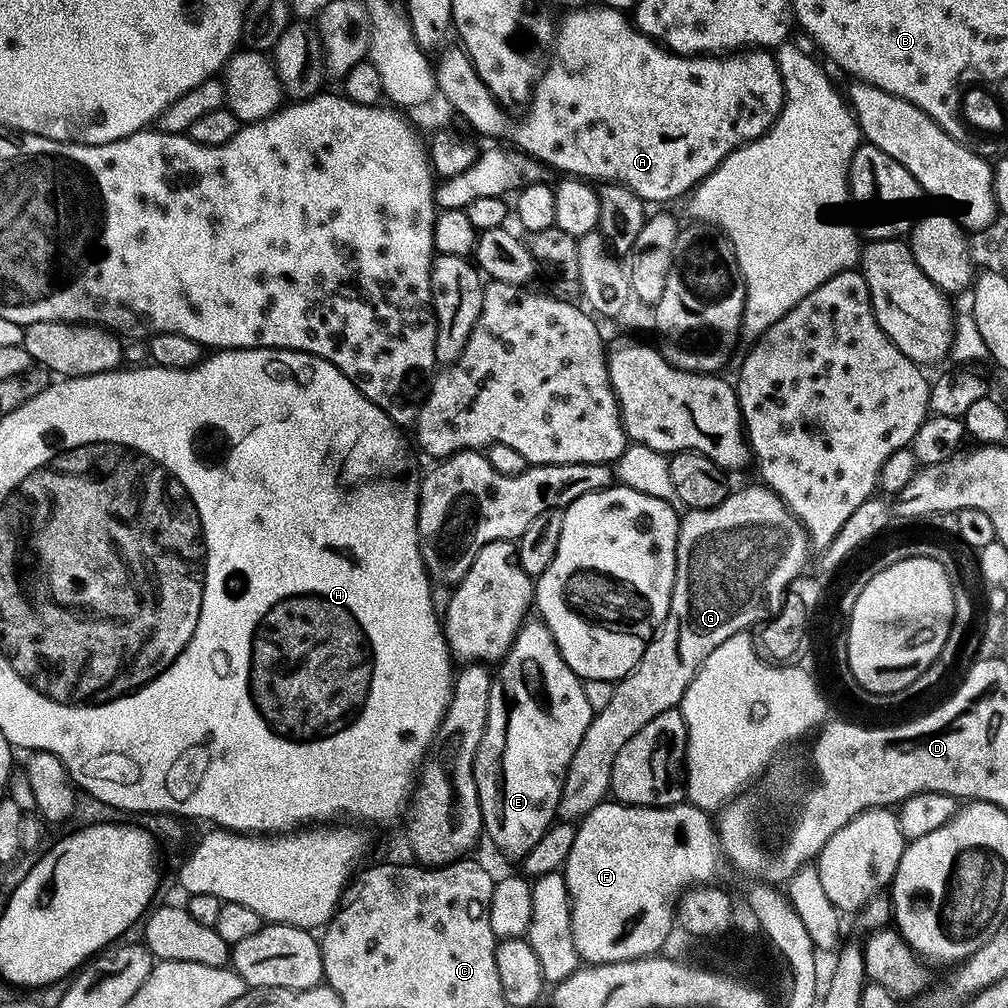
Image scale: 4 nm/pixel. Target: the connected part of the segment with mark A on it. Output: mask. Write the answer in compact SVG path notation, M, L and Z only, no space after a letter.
M585 6L583 8L574 8L567 13L568 16L564 21L559 21L556 30L556 39L550 49L550 59L547 61L546 67L541 71L539 80L536 81L532 89L532 98L528 101L526 107L523 109L524 117L517 122L512 128L512 140L517 149L523 152L525 156L532 157L533 160L540 161L541 165L547 166L548 164L552 168L557 168L560 174L567 174L572 178L583 178L588 182L603 182L606 184L621 184L623 188L628 188L635 196L642 201L651 202L653 200L656 206L660 206L663 200L676 200L687 197L691 193L692 189L700 183L704 177L709 176L715 168L723 162L729 154L736 148L742 147L744 144L748 144L751 140L756 140L762 134L766 134L770 130L770 126L778 118L778 114L782 110L784 105L784 79L782 74L778 70L778 62L775 55L771 51L765 50L761 47L749 47L747 50L741 51L739 54L705 54L705 55L680 55L677 52L669 51L668 48L661 43L657 43L656 40L649 37L646 33L641 32L633 23L631 19L628 20L623 11L618 8L605 8L603 6L597 6L597 8L591 8L591 6Z

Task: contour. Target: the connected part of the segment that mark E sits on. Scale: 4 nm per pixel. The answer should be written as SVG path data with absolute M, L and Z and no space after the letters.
M528 618L521 624L514 642L508 647L508 653L503 660L499 661L491 679L488 721L485 724L485 733L482 734L481 745L478 746L477 750L476 764L473 767L473 773L476 776L477 794L480 799L483 835L485 837L489 836L492 839L493 846L501 848L506 855L523 858L530 850L530 846L534 846L534 842L538 842L538 838L542 838L542 834L546 834L546 830L552 827L557 819L560 795L562 794L562 786L568 773L568 767L574 758L574 750L578 750L578 746L582 742L582 734L586 734L586 730L590 726L594 713L590 702L586 702L584 681L574 674L574 670L570 670L570 666L566 666L550 630L544 625L544 621L539 618Z

